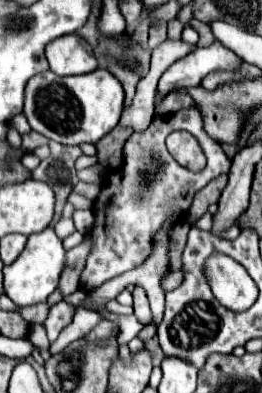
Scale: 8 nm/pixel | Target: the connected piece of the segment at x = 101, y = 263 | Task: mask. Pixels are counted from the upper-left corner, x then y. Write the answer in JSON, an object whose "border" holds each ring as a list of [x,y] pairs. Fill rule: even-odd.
{"border":[[[196,103],[188,109],[180,109],[178,113],[162,121],[154,121],[142,133],[134,133],[124,145],[122,169],[106,175],[102,183],[102,193],[98,195],[94,203],[94,217],[96,217],[94,229],[92,229],[94,247],[92,247],[92,253],[88,255],[86,269],[82,271],[82,279],[80,279],[82,287],[86,291],[92,291],[100,287],[104,281],[116,275],[122,275],[124,271],[130,271],[132,267],[144,263],[152,251],[154,233],[160,229],[166,215],[170,211],[176,211],[176,213],[180,211],[182,217],[186,217],[194,193],[202,189],[208,181],[212,181],[214,177],[228,171],[230,171],[230,161],[224,149],[220,147],[220,143],[204,131],[202,111]],[[178,129],[186,129],[194,133],[194,137],[198,139],[200,147],[204,149],[208,157],[208,163],[200,173],[178,165],[174,157],[168,153],[164,139]]]}

